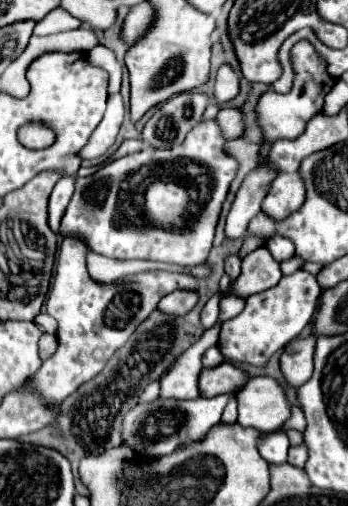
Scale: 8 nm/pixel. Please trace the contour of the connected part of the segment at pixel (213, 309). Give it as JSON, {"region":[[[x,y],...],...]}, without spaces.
{"region":[[[220,293],[214,294],[211,299],[207,301],[201,312],[201,323],[204,329],[211,328],[218,320]]]}

